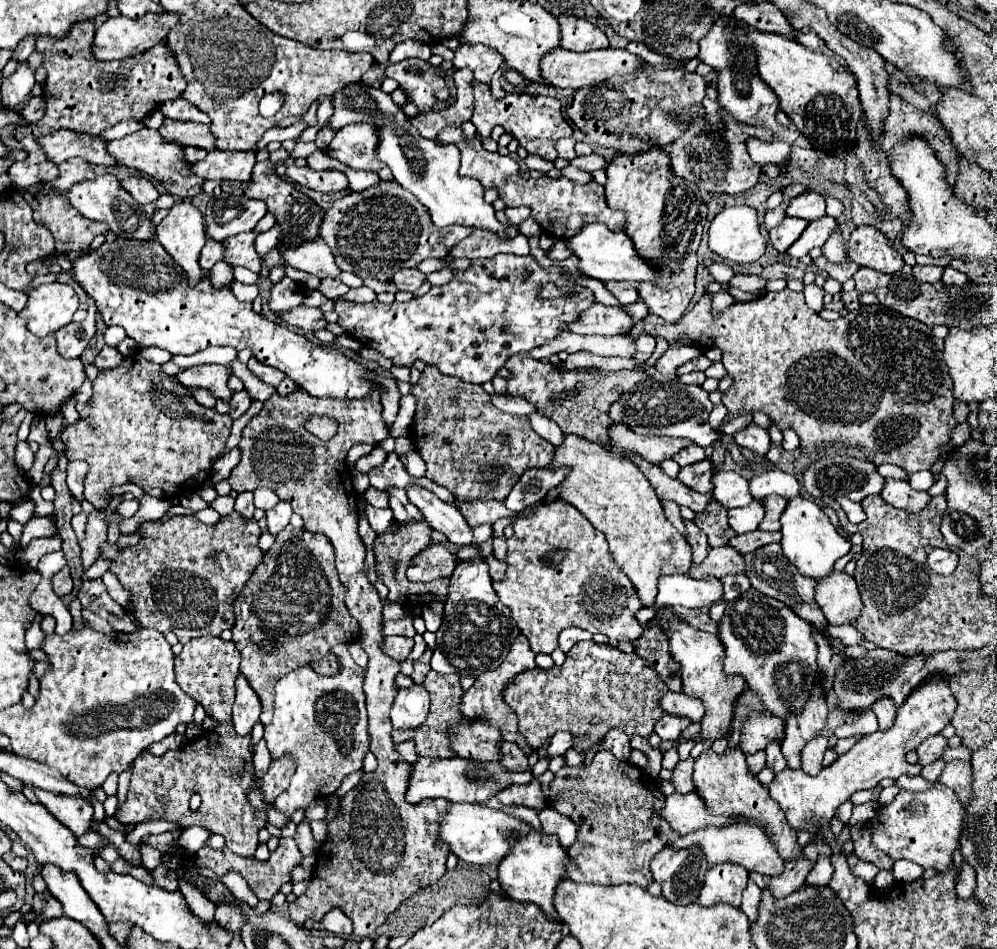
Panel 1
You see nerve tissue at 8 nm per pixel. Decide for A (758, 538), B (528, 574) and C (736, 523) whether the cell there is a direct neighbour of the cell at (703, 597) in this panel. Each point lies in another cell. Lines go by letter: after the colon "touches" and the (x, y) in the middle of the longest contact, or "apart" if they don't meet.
A: apart
B: touches (636, 618)
C: apart

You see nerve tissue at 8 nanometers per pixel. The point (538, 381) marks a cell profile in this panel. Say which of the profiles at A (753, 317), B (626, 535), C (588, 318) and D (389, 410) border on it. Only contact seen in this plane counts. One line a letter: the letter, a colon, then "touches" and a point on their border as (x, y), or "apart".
A: touches (533, 357)
B: touches (592, 442)
C: apart
D: apart

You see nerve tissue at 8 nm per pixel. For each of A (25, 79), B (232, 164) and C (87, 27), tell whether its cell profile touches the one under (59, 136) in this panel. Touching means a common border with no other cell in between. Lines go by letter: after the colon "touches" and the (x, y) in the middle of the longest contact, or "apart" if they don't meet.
A: apart
B: apart
C: touches (57, 130)

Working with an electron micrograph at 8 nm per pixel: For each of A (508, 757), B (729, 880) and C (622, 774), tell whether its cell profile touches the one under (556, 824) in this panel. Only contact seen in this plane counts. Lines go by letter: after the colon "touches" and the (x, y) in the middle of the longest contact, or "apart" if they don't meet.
A: apart
B: apart
C: touches (568, 818)

